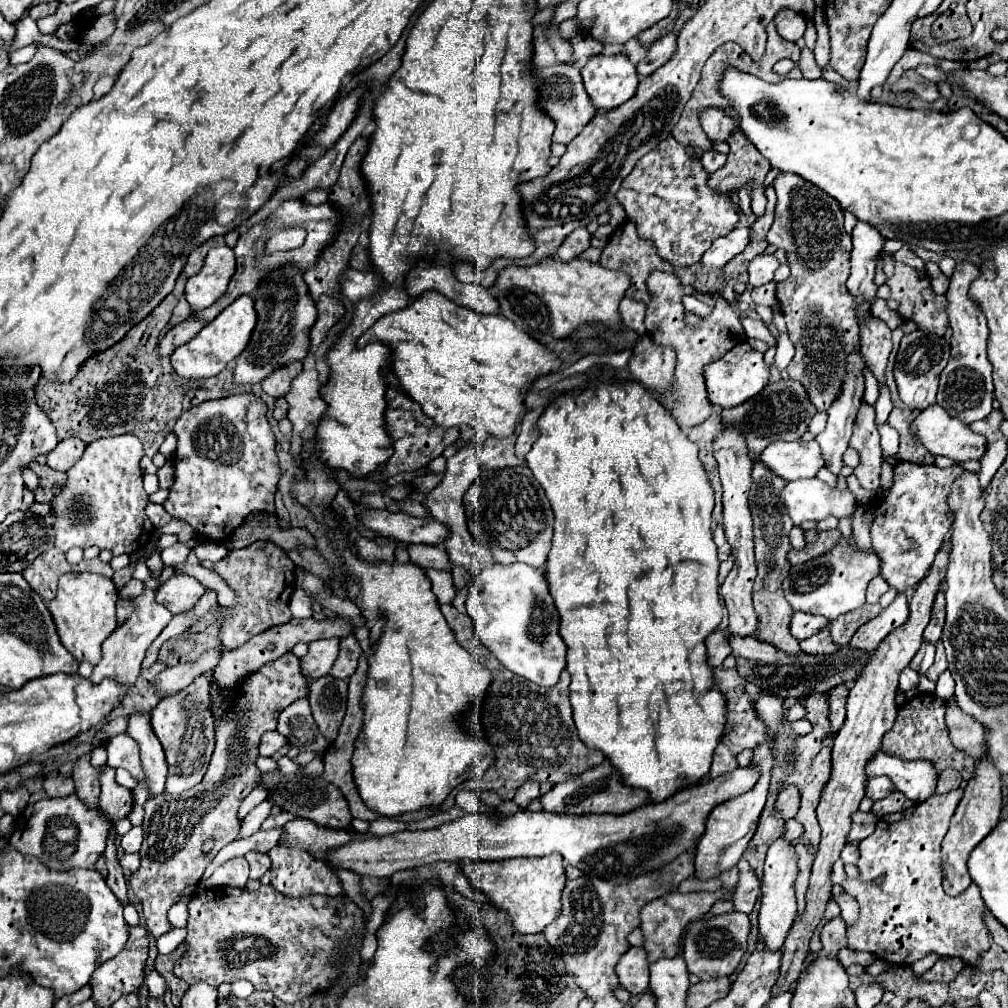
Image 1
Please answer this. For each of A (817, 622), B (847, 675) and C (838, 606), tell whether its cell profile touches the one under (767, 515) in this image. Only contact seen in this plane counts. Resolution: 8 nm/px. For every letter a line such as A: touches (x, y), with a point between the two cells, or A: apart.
A: touches (789, 628)
B: touches (775, 648)
C: touches (783, 592)

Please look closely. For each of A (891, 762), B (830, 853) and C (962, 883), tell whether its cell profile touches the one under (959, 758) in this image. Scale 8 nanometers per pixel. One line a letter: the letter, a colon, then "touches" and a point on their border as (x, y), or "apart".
A: touches (911, 760)
B: touches (890, 729)
C: touches (974, 772)

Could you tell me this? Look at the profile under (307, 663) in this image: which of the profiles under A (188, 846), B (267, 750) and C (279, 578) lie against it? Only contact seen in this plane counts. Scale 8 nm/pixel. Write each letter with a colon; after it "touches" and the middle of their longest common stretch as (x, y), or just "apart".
A: touches (301, 668)
B: apart
C: apart

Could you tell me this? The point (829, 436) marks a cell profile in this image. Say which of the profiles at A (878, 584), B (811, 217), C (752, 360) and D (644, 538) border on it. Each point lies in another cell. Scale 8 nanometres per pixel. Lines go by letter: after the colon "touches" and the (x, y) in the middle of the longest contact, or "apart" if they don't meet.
A: apart
B: touches (844, 381)
C: apart
D: apart

